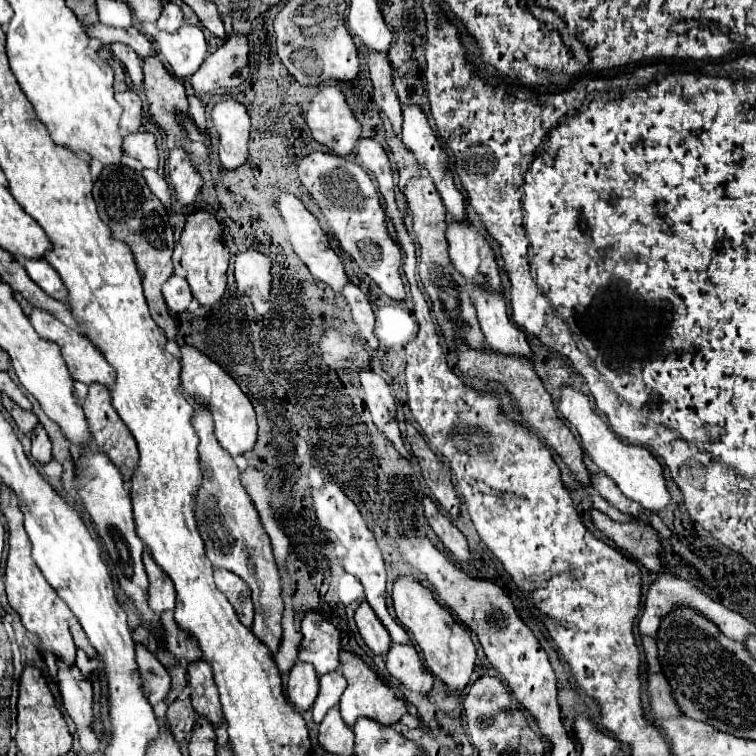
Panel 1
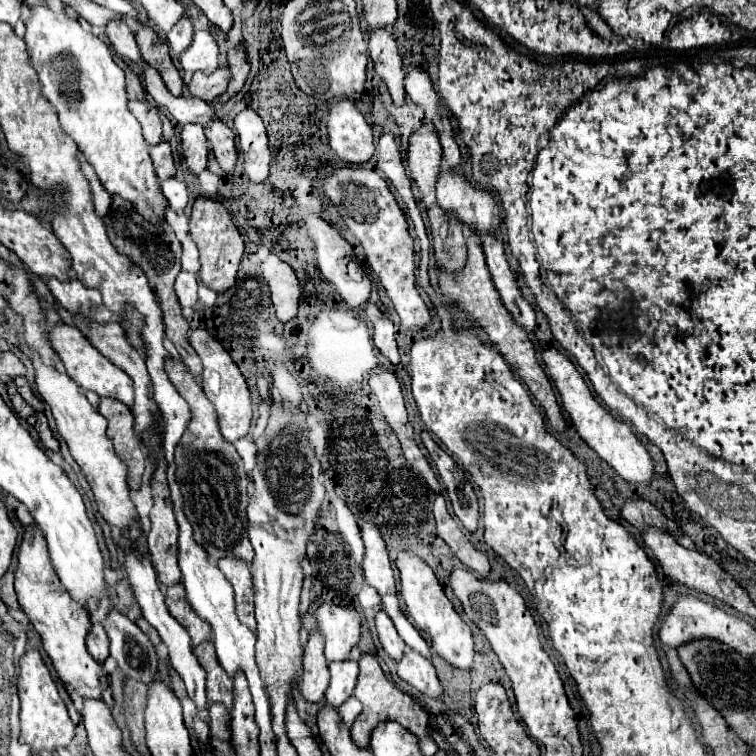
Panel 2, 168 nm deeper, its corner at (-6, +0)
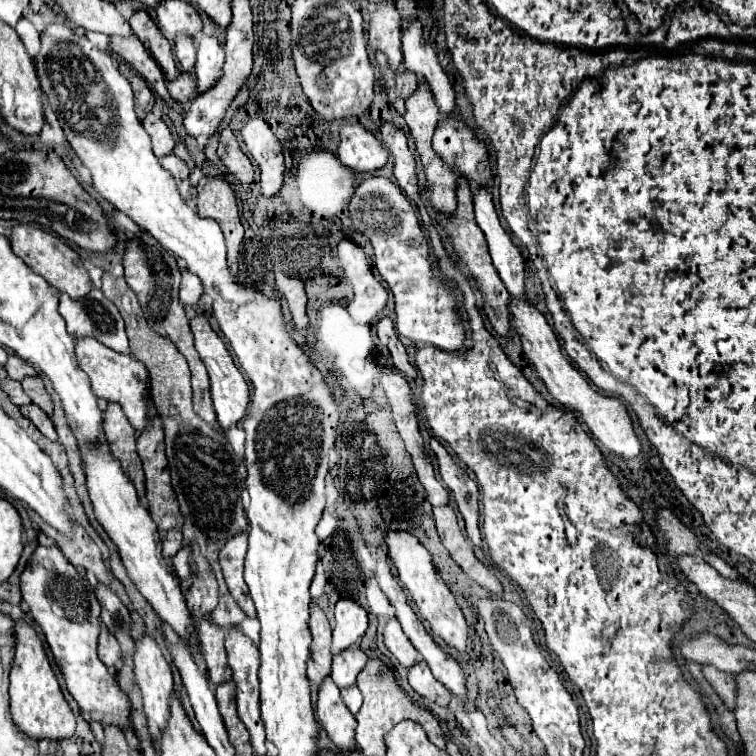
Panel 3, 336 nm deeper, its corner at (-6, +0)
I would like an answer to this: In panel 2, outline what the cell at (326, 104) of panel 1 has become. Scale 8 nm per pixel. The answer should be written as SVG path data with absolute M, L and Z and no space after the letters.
M338 100L326 112L328 144L340 160L348 164L364 164L374 152L372 128L354 102Z

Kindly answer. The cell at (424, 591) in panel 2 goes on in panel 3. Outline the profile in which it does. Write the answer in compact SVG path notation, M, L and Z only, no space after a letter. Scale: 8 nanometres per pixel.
M388 530L386 532L386 546L388 546L388 556L392 558L400 582L406 586L406 590L412 594L412 600L416 608L420 610L420 616L430 624L430 630L434 636L442 638L448 646L464 652L466 650L466 640L468 640L468 626L466 620L462 618L462 610L456 604L454 594L446 586L446 582L440 578L436 566L432 564L430 552L418 542L416 536L402 532L402 530Z

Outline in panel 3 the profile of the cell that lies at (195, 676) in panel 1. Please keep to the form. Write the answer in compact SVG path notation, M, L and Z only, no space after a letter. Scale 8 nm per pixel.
M200 620L198 622L198 636L204 646L204 662L208 668L208 680L218 686L220 682L226 682L232 678L226 650L224 650L224 630L216 626L212 620Z

